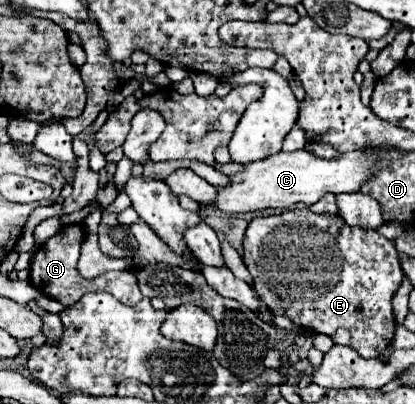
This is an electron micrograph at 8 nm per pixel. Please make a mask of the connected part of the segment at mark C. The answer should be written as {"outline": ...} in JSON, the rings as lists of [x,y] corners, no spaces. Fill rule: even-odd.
{"outline":[[[306,150],[298,152],[278,152],[264,160],[254,160],[244,166],[242,172],[228,176],[228,186],[216,188],[216,198],[210,206],[226,214],[246,214],[266,208],[290,208],[292,204],[302,202],[304,206],[316,204],[324,194],[340,192],[358,192],[362,182],[372,176],[374,162],[378,162],[372,152],[348,152],[334,160],[324,160],[308,154]]]}

